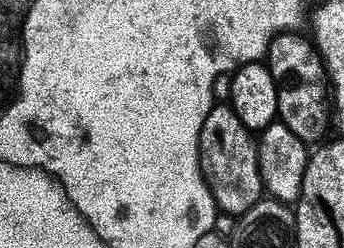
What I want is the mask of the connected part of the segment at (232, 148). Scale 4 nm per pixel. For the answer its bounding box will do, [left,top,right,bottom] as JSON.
[198,104,264,216]

